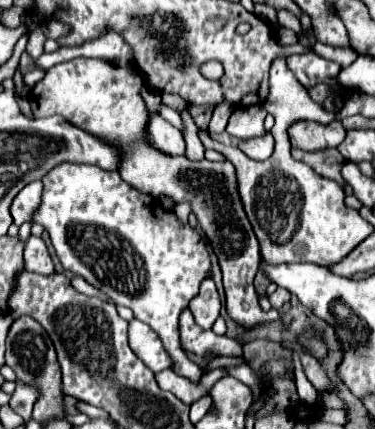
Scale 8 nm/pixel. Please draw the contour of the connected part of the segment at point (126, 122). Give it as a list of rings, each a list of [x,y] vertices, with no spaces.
[[[72,59],[48,69],[46,77],[30,91],[28,99],[32,103],[34,117],[62,115],[88,133],[114,143],[122,151],[120,175],[138,191],[150,193],[150,197],[168,195],[176,203],[190,201],[192,213],[196,215],[208,243],[218,255],[218,263],[224,275],[228,315],[246,327],[278,320],[280,317],[276,309],[268,312],[260,309],[258,293],[254,289],[260,249],[238,197],[234,165],[230,165],[230,161],[212,163],[208,159],[196,163],[188,161],[184,155],[166,157],[152,149],[146,141],[146,121],[150,113],[140,97],[142,83],[144,81],[136,69],[116,67],[108,59]]]

